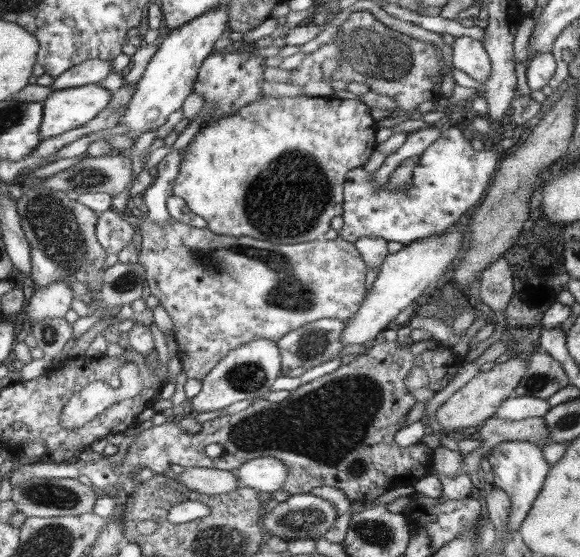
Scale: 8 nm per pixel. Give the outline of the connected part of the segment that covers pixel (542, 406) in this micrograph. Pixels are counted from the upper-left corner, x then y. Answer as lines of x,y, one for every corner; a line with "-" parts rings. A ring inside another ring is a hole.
513,395
500,404
494,417
510,420
543,417
550,410
550,407
550,403
543,398

